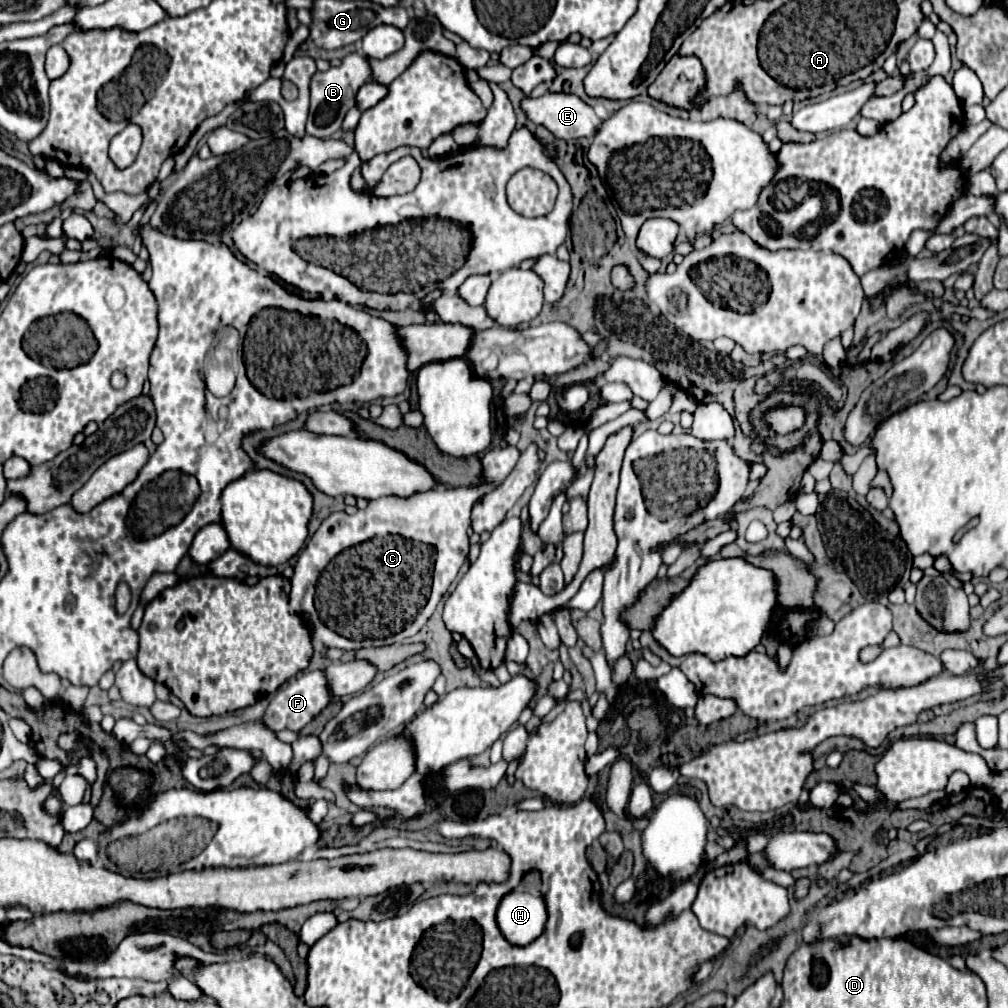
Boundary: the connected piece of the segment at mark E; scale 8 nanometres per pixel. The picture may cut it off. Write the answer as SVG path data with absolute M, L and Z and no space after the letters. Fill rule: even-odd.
M545 94L541 98L525 98L521 108L535 124L545 126L561 140L593 138L603 120L575 94Z

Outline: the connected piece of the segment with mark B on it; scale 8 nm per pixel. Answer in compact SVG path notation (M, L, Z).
M357 52L343 58L341 66L331 66L327 72L317 70L311 78L311 106L305 132L317 138L329 138L335 134L341 128L347 110L355 106L355 94L365 82L369 82L369 64Z

